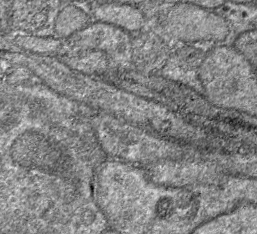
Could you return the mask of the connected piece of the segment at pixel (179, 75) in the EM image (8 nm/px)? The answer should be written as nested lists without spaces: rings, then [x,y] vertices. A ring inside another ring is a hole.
[[[178,45],[173,49],[158,74],[204,96],[204,87],[199,79],[198,69],[206,54],[205,51],[191,45]]]

